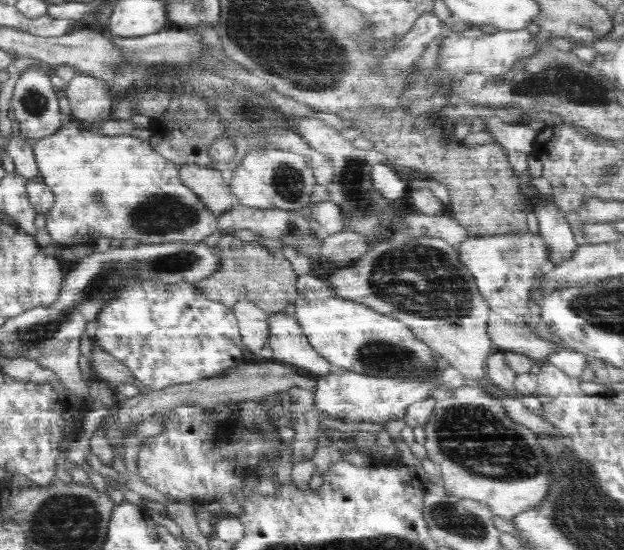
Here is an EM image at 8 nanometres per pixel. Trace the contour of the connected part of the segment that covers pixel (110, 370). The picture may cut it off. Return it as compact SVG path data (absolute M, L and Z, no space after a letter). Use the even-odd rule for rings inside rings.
M95 343L92 348L91 368L96 377L109 384L112 388L121 383L134 383L133 373L119 360L115 359L109 352L103 350Z

